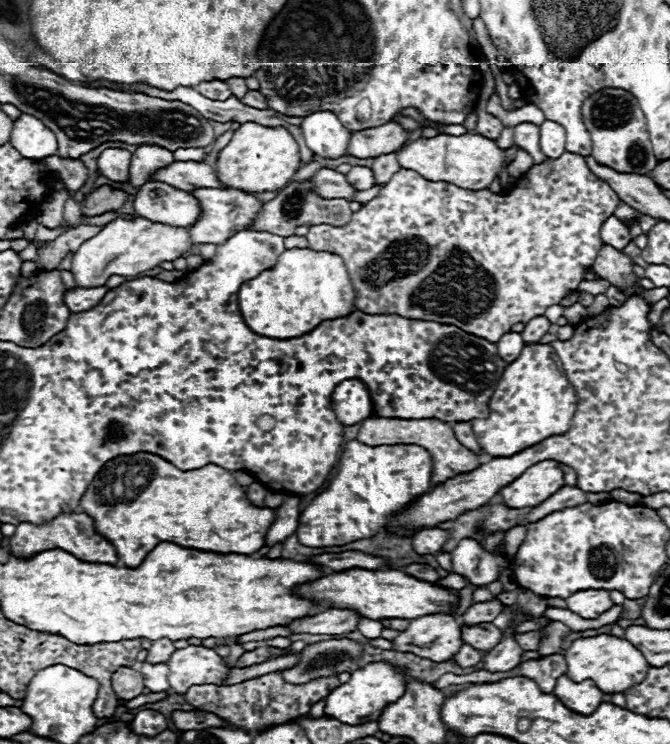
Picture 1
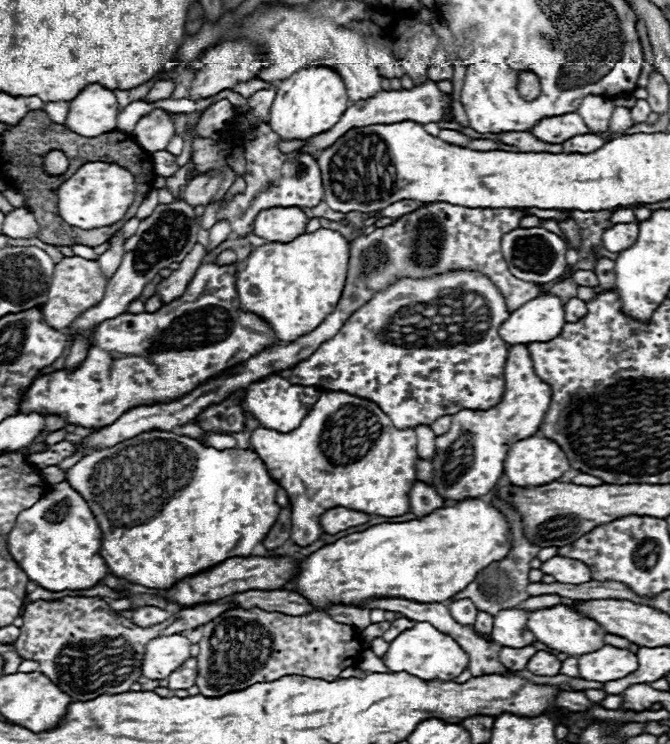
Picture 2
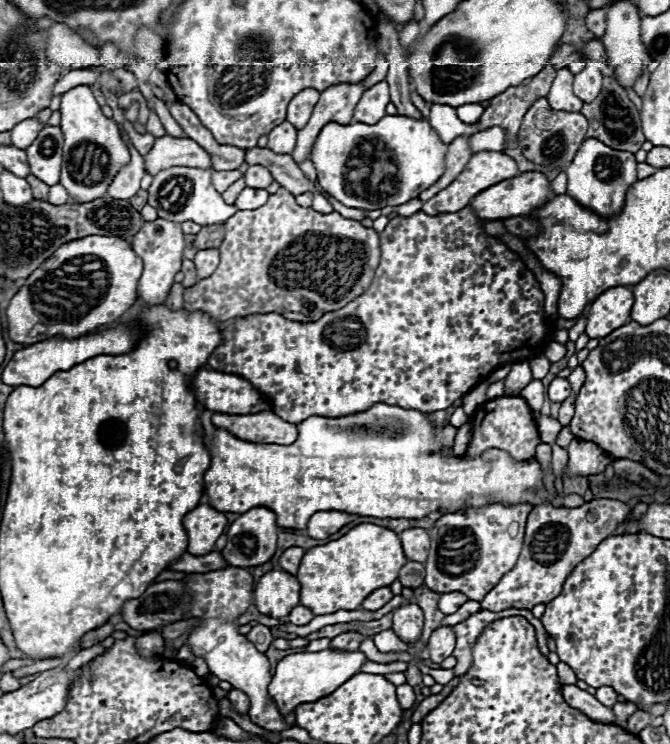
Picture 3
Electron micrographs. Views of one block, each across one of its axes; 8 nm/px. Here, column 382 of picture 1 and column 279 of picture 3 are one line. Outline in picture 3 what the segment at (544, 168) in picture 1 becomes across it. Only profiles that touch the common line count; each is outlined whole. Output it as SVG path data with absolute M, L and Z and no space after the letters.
M280 188L276 194L270 194L268 202L262 208L238 210L234 216L230 216L224 222L224 242L220 246L220 252L222 252L222 260L220 260L220 266L216 268L216 272L184 290L184 308L186 308L186 312L204 312L204 314L208 314L210 318L214 318L218 322L248 316L248 314L258 314L258 312L276 312L276 314L282 314L284 318L294 320L294 322L314 322L320 316L324 316L326 312L332 312L332 310L338 310L338 308L346 306L350 300L360 296L370 286L370 280L374 278L374 268L380 262L380 236L378 236L378 232L374 228L366 228L358 220L344 218L338 212L320 214L320 212L316 212L312 208L302 208L302 206L296 204L294 196L288 190Z

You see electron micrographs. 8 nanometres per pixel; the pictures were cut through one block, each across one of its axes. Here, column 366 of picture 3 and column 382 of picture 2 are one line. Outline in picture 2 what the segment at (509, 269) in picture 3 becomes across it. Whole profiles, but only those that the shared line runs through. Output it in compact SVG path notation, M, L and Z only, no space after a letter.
M448 270L430 278L404 276L376 292L330 340L322 342L310 358L290 368L286 378L290 384L366 396L394 420L396 428L416 428L418 424L430 426L438 416L454 414L464 408L488 410L496 406L504 394L508 344L498 336L498 324L502 324L506 316L510 316L510 312L502 292L480 272Z

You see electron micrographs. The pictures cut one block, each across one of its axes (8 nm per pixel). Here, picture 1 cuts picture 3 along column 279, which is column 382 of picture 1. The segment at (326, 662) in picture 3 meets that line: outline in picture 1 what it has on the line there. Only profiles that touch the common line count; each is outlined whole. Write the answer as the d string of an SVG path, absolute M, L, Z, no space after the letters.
M384 662L368 664L364 668L358 668L350 676L350 680L346 684L338 686L334 692L330 692L330 696L326 700L321 700L313 704L308 716L319 718L326 714L326 716L330 716L334 720L342 720L342 724L364 724L364 722L378 720L382 708L388 702L396 702L404 694L404 680L406 680L406 674L402 672L402 678L398 678L392 672L392 666L390 664L384 664Z

